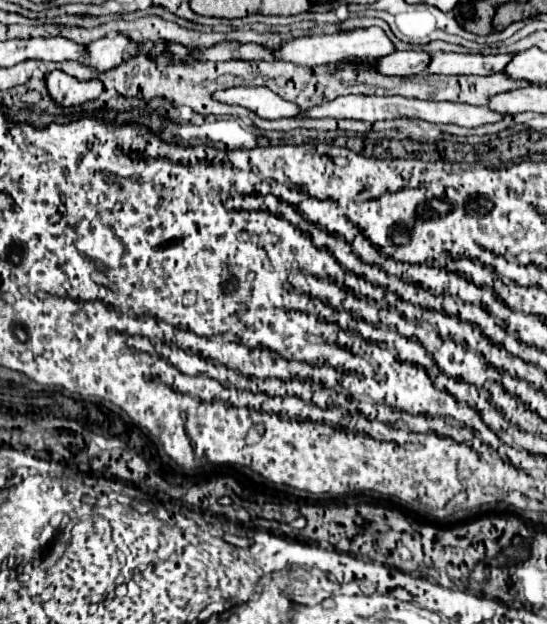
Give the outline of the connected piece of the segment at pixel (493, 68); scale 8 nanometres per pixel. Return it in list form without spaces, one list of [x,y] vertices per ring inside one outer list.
[[[433,54],[429,72],[431,74],[477,74],[477,76],[491,76],[503,72],[505,66],[511,62],[515,54],[497,54],[497,56],[483,56],[483,54]]]

